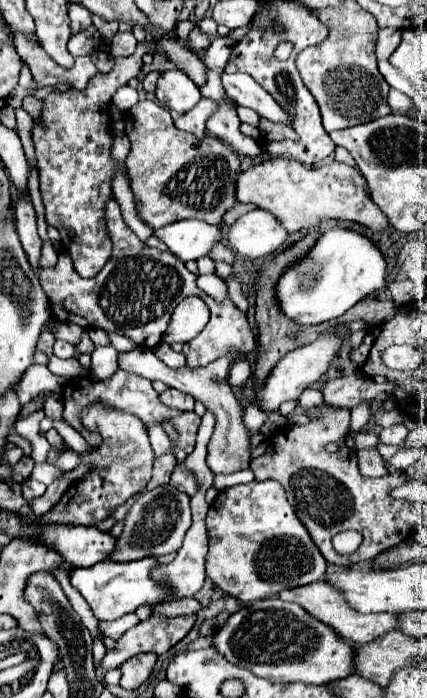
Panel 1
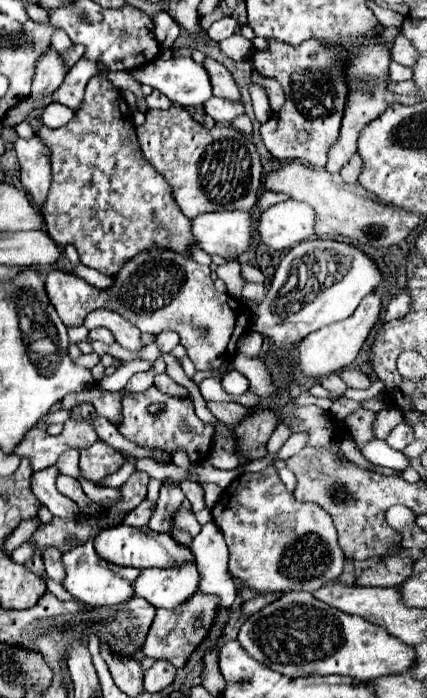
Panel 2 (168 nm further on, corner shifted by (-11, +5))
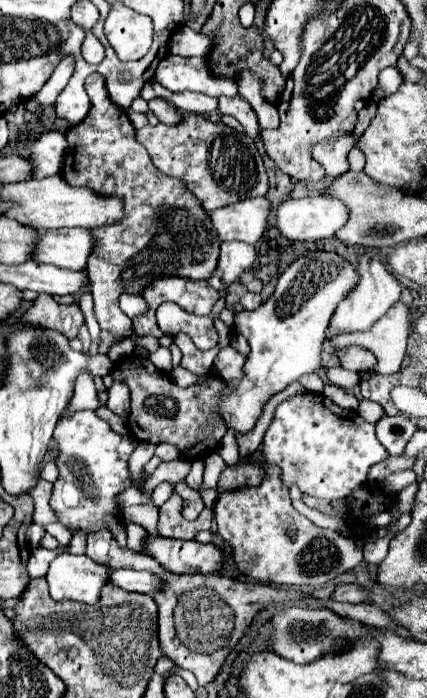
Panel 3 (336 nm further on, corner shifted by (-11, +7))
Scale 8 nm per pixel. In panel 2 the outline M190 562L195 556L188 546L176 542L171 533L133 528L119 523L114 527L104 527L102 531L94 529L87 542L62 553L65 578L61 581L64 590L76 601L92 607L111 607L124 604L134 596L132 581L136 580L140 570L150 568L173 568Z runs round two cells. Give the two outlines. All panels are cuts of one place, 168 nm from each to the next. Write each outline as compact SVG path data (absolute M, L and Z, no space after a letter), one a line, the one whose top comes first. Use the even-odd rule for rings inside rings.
M119 523L114 527L104 527L95 538L94 547L104 561L111 561L119 566L129 566L139 570L150 568L173 568L190 562L195 563L195 556L188 546L176 542L171 533L154 532L154 530L133 528Z
M94 529L87 542L82 545L74 544L74 547L62 553L61 564L64 565L65 578L61 581L64 590L69 592L76 601L84 602L92 607L111 607L124 604L134 596L132 581L136 580L140 570L113 564L111 561L104 561L94 547L95 538L100 531Z

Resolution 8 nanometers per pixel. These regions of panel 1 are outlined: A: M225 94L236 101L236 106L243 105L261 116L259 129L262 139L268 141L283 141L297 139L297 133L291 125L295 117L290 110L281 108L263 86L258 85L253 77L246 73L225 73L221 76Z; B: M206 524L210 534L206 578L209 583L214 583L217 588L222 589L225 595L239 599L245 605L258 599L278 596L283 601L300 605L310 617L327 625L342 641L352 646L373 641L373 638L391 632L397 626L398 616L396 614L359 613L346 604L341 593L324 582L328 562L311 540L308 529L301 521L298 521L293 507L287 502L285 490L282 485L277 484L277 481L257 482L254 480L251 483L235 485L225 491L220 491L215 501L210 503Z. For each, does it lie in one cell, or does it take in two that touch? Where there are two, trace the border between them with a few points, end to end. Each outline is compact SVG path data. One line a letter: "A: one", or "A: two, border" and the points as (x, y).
A: two, border (261, 118), (280, 122), (290, 127)
B: two, border (323, 580), (318, 579), (292, 588), (284, 588), (278, 595)

